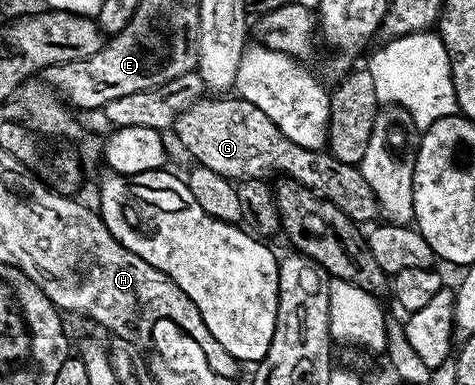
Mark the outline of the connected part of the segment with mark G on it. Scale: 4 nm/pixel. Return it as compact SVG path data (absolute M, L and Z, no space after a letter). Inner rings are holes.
M204 97L175 118L173 134L198 166L213 169L213 173L232 181L249 178L267 181L270 175L294 179L337 205L341 213L357 224L367 225L380 218L377 197L373 197L369 181L365 181L356 164L337 161L326 150L314 151L295 145L257 106L240 97L227 98L231 97Z

